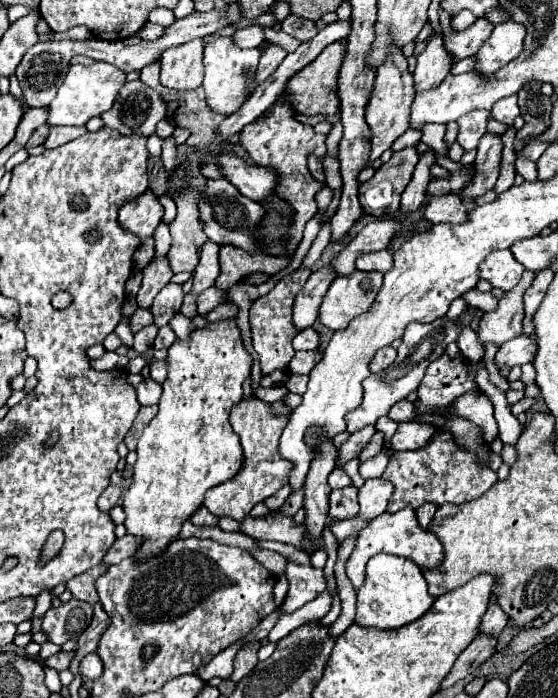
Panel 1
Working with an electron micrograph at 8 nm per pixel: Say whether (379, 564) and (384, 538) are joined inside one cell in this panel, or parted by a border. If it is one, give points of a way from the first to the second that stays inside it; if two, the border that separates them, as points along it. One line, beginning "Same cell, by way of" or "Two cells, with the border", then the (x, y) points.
Two cells, with the border (357, 592), (364, 584), (366, 565), (374, 555), (387, 553), (398, 557), (405, 557), (412, 560), (422, 569)

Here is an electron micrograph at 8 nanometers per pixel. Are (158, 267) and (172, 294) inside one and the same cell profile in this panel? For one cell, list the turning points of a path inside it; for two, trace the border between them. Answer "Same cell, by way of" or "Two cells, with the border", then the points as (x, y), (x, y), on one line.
Two cells, with the border (150, 308), (152, 306), (154, 297), (156, 297), (156, 295), (158, 295), (158, 293), (168, 283), (171, 283)

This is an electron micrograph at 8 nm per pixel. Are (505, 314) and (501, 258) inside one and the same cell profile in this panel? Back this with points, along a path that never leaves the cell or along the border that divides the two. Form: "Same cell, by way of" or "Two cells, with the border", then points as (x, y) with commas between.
Two cells, with the border (505, 292), (511, 291), (520, 282), (520, 279), (522, 278), (524, 271), (527, 270)

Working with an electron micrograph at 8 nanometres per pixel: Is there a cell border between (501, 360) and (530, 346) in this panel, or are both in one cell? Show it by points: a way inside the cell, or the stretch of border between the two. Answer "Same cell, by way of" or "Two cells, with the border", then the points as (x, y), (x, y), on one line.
Same cell, by way of (516, 354)

